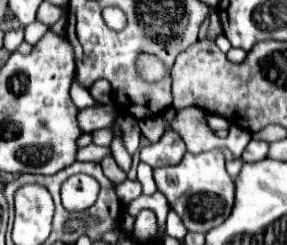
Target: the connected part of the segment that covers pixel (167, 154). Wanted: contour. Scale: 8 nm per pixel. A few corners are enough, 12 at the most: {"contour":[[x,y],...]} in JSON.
{"contour":[[173,109],[163,113],[165,135],[141,149],[141,161],[151,167],[177,165],[185,143],[171,131]]}

